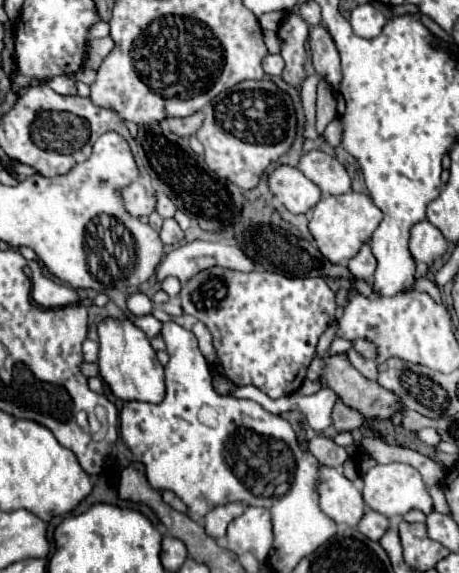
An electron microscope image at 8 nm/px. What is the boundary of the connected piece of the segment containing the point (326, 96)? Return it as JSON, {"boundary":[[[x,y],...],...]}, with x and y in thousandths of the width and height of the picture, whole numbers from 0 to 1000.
{"boundary":[[[699,138],[691,148],[691,229],[695,236],[704,232],[712,215],[721,215],[730,204],[734,204],[734,190],[730,190],[725,152],[708,138]]]}

